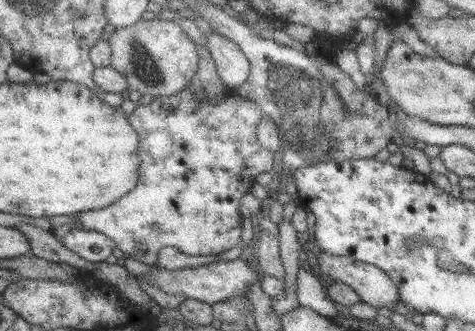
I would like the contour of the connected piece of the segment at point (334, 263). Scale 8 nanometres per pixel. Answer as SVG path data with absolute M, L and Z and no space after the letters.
M324 250L317 253L316 265L319 273L345 283L368 305L390 309L393 303L399 301L396 286L376 266L356 261L352 256L329 254Z

